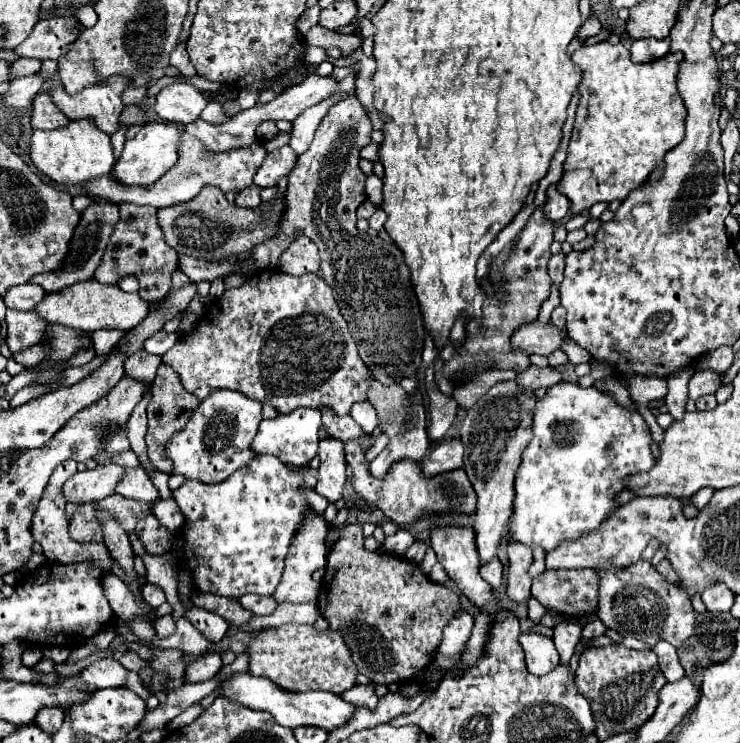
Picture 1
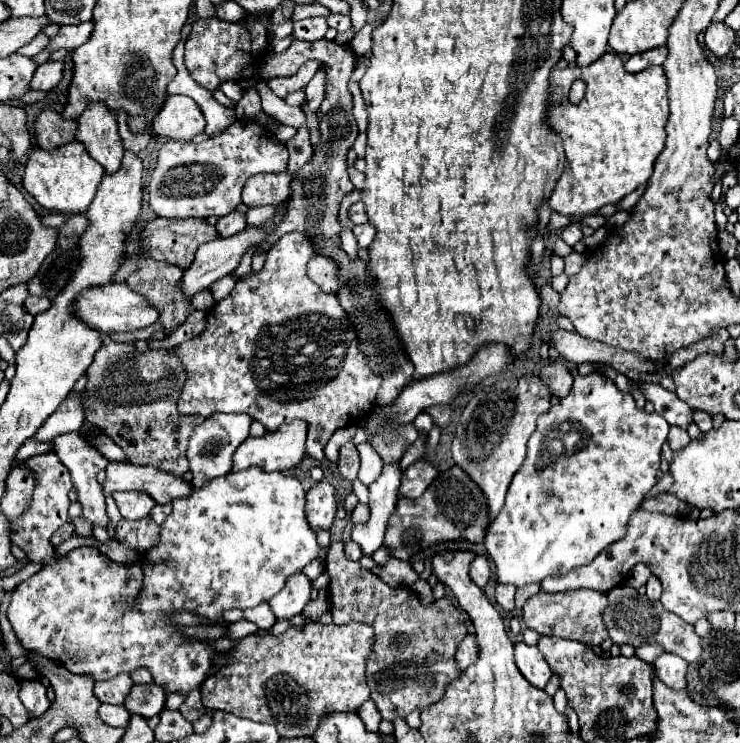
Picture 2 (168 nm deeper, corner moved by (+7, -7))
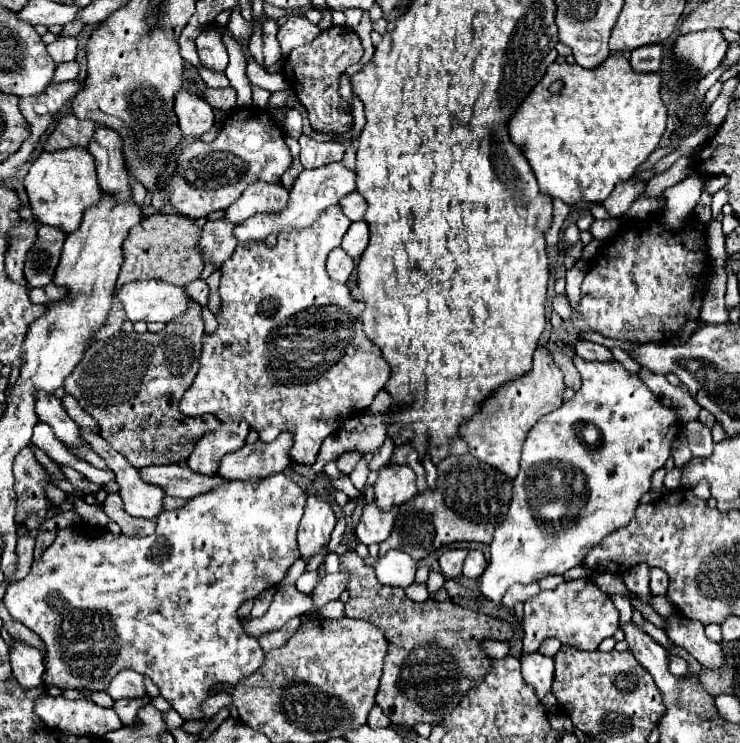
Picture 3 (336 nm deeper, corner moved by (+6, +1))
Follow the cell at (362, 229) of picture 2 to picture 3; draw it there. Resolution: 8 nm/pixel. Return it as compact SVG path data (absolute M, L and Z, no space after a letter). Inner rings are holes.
M366 221L352 223L346 237L344 237L344 241L342 241L342 249L354 261L358 261L362 257L364 249L366 249L366 245L368 245L368 225L366 225Z

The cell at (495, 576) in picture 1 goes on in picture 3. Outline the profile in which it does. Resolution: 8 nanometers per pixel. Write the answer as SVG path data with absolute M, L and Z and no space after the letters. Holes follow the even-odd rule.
M472 549L472 551L468 551L468 557L466 557L466 561L464 561L464 577L470 577L470 579L476 579L476 577L480 577L482 573L484 573L484 569L486 569L486 557L484 557L484 553L480 551L480 549Z

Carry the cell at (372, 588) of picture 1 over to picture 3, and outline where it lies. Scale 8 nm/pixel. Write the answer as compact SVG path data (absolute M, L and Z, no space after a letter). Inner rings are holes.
M354 551L340 555L340 569L352 573L346 617L374 623L390 641L390 655L386 655L384 661L376 703L392 723L410 727L416 723L436 725L462 701L470 689L474 689L486 677L492 659L482 647L482 641L496 639L508 643L514 635L508 621L462 609L450 599L444 603L416 603L408 599L402 587L382 585L376 579L374 569Z

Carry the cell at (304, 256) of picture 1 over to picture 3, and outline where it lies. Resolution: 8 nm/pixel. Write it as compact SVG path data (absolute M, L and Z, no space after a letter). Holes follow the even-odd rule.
M334 249L330 255L328 255L328 263L326 263L326 269L328 269L328 275L336 281L342 281L346 283L348 277L352 275L354 271L354 261L350 255L346 255L344 249Z

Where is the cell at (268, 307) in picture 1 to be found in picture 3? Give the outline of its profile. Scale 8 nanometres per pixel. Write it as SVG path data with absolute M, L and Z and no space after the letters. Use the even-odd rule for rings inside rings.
M330 207L328 213L322 213L322 217L318 217L318 221L314 221L312 225L304 227L304 229L288 229L282 231L278 235L278 243L276 247L268 247L264 241L252 241L248 245L238 245L238 249L234 251L232 261L228 261L226 265L222 265L220 273L220 297L222 297L222 313L216 317L220 327L216 333L204 337L204 349L202 349L202 357L200 357L200 371L194 379L194 385L184 393L182 401L180 401L180 409L186 415L202 415L202 413L212 413L216 417L220 417L222 421L240 421L244 419L258 435L260 441L270 443L278 437L280 431L290 431L294 433L294 443L290 447L290 459L296 463L304 463L304 465L312 465L318 449L322 445L322 441L332 435L334 431L338 431L342 427L342 421L346 417L354 417L358 413L362 413L362 409L366 409L374 397L378 395L378 391L386 385L388 377L390 377L390 365L386 365L386 361L382 357L378 357L378 349L374 349L374 343L366 337L364 329L362 329L362 303L354 301L350 297L350 291L344 283L338 283L334 279L330 279L330 275L326 273L326 257L334 247L340 247L344 233L350 227L350 219L342 213L342 207Z

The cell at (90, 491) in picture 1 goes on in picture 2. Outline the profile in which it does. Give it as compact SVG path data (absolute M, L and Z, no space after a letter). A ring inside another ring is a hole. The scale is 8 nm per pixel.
M111 463L105 471L107 471L107 479L103 483L103 495L115 491L145 491L157 503L163 505L163 503L171 503L177 497L187 495L191 489L191 483L185 483L181 477L169 477L169 473L157 473L157 469L141 469L139 465L131 465L131 463Z

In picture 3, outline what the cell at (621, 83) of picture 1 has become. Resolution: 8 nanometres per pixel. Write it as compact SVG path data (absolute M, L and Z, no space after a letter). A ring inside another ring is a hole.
M612 53L600 69L584 69L576 63L554 63L510 117L510 139L524 153L546 195L558 197L566 205L578 205L582 201L602 203L614 187L628 181L636 167L656 149L666 129L666 107L660 95L662 83L662 73L634 73L628 59L620 53ZM554 81L564 83L560 93L548 91Z

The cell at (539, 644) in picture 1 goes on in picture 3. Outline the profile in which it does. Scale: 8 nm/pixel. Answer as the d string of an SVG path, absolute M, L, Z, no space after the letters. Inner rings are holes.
M532 653L530 657L522 657L520 661L522 661L522 675L526 683L536 689L538 699L546 697L554 681L554 659L544 657L540 653Z

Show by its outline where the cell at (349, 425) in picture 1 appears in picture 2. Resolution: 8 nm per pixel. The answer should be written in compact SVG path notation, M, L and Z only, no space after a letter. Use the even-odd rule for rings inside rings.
M353 441L345 443L345 445L341 447L339 453L341 453L341 455L339 455L339 463L337 463L337 465L339 465L341 475L343 475L345 479L349 479L349 481L357 479L357 471L359 471L359 453L357 453L355 443L353 443Z

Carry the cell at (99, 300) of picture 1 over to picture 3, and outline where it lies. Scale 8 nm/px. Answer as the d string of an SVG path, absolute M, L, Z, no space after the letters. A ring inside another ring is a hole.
M134 281L116 289L116 297L122 301L132 323L170 323L188 311L188 297L184 289L164 281Z

